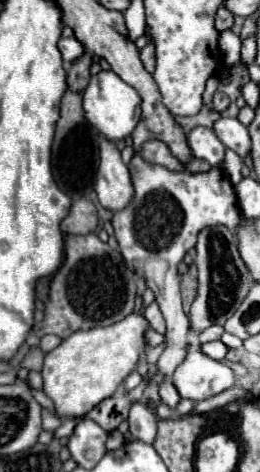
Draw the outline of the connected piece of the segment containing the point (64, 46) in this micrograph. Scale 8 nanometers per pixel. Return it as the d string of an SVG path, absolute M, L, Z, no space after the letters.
M61 37L59 43L57 43L59 51L61 51L61 57L63 57L63 63L73 63L77 57L83 55L83 45L75 39L75 37Z

